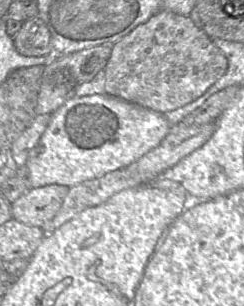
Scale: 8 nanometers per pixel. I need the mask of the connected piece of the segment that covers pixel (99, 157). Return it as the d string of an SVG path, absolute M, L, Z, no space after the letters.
M106 94L73 97L51 114L50 122L26 161L27 179L31 188L46 185L73 187L124 168L158 146L172 125L165 115Z

